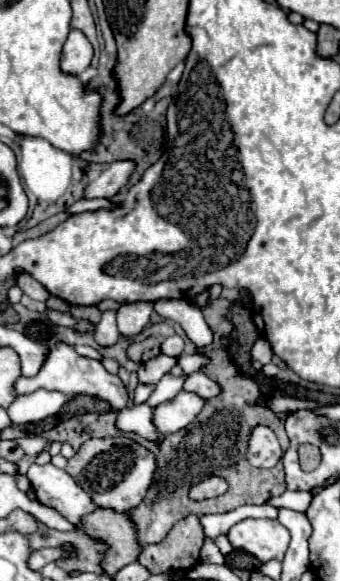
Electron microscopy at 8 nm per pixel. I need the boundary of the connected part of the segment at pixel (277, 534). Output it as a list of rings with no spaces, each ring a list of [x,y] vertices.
[[[244,519],[228,531],[234,549],[242,549],[260,561],[282,559],[288,549],[288,529],[278,519]]]

